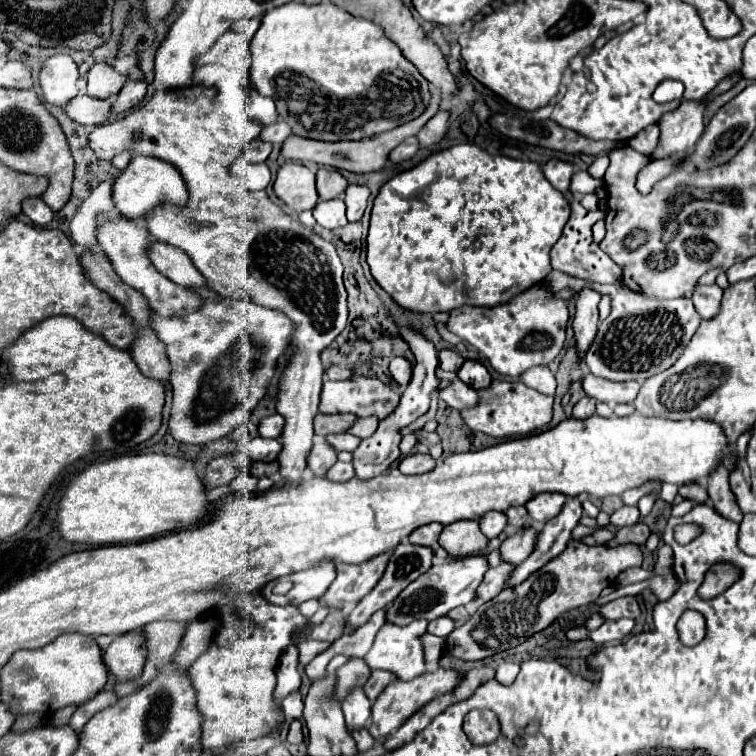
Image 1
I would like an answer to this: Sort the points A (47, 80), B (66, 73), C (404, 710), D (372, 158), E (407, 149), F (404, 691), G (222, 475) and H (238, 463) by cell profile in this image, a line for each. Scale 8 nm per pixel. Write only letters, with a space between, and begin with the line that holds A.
A B
C F
D
E
G H

